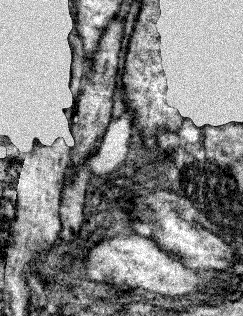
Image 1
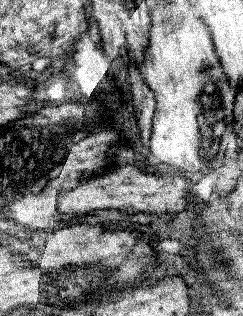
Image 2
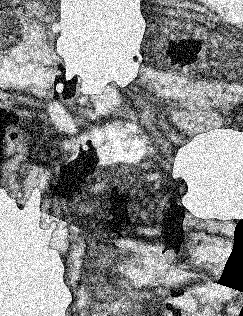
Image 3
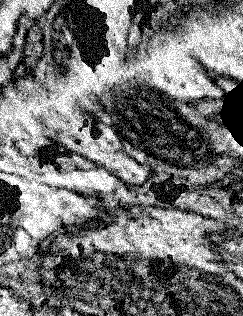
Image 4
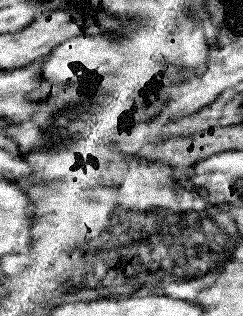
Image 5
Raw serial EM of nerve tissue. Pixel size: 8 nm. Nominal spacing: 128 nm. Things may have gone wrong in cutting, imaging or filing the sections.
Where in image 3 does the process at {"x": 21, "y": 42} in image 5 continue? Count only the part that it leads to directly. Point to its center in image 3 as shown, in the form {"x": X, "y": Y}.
{"x": 199, "y": 306}

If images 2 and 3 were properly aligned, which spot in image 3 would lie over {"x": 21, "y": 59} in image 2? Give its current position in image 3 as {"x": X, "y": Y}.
{"x": 140, "y": 307}

